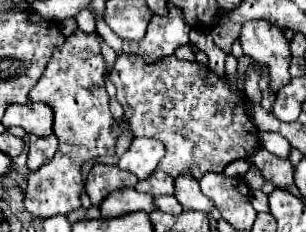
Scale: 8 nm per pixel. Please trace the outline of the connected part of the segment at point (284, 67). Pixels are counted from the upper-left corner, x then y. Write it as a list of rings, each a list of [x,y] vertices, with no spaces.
[[[248,21],[240,33],[242,49],[256,63],[268,67],[270,91],[278,93],[284,83],[290,83],[290,45],[284,39],[282,29],[270,25],[268,21]]]

